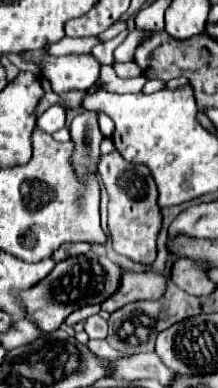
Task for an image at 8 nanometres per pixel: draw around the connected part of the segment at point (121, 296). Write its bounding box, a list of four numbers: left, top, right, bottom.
[102,272,166,312]

